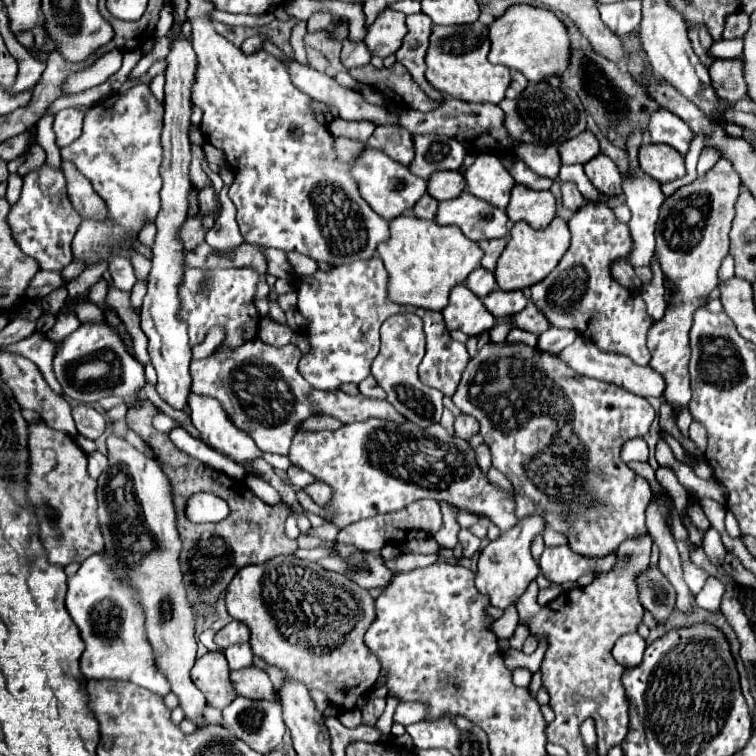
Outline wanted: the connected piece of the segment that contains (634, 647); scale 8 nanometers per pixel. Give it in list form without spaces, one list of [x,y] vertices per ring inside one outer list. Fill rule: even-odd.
[[[626,633],[626,637],[620,637],[612,649],[614,659],[620,665],[638,665],[642,661],[642,653],[646,649],[646,641],[638,633]]]

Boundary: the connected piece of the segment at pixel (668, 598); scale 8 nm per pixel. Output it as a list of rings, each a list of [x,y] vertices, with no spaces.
[[[648,569],[646,575],[638,579],[640,585],[640,601],[644,609],[648,609],[656,621],[664,621],[676,603],[676,591],[668,583],[668,579],[658,569]]]

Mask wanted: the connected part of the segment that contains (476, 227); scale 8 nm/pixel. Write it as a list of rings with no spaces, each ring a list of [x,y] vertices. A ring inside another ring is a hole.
[[[462,193],[456,199],[442,201],[436,213],[438,225],[456,225],[470,241],[502,239],[508,233],[506,211],[478,199],[470,193]]]

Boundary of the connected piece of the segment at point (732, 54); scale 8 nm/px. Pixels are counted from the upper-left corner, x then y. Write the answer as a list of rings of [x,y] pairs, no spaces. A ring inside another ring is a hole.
[[[724,39],[710,47],[710,55],[716,59],[740,59],[742,55],[742,39]]]

